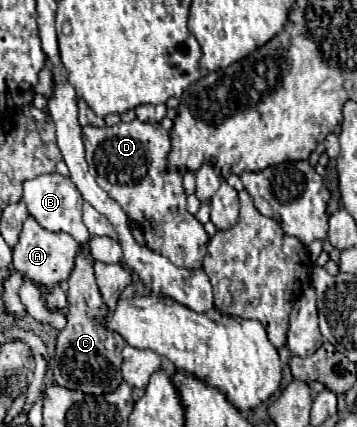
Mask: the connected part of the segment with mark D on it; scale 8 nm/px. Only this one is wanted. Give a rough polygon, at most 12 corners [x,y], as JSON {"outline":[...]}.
{"outline":[[161,124],[83,126],[89,172],[175,266],[209,238]]}

